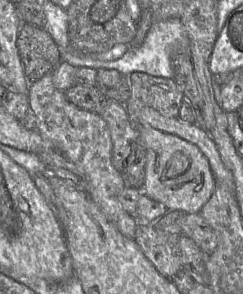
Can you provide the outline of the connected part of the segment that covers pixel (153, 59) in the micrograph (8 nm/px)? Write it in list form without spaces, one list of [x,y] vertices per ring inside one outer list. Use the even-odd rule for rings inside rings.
[[[172,18],[159,22],[154,22],[149,29],[144,43],[138,48],[130,48],[119,59],[114,61],[93,60],[88,57],[78,57],[65,49],[60,49],[62,61],[76,67],[88,67],[93,69],[117,70],[125,76],[133,72],[143,72],[151,76],[172,78],[174,71],[171,64],[172,53],[188,53],[190,50],[190,40],[188,33],[180,18]]]

